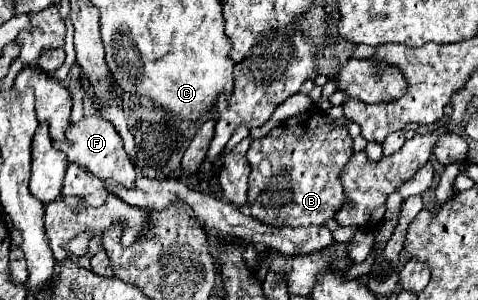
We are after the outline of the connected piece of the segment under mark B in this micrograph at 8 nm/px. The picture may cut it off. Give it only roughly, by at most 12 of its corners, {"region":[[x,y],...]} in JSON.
{"region":[[319,109],[247,151],[249,215],[325,225],[353,139]]}

